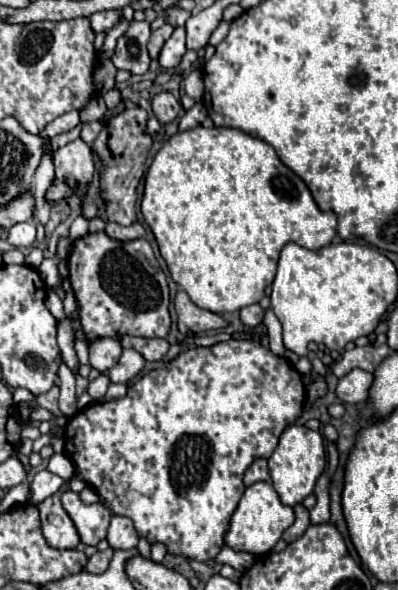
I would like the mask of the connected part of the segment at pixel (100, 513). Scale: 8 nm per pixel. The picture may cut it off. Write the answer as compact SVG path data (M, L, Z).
M64 492L62 498L62 508L68 512L68 516L72 518L82 544L88 546L96 546L100 540L106 538L106 530L110 526L110 508L102 506L102 504L84 504L78 496L78 492Z

